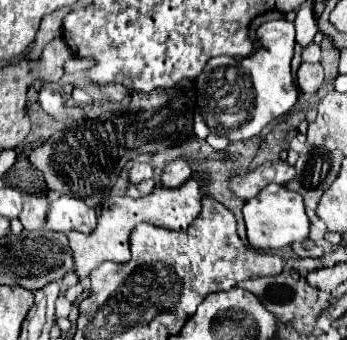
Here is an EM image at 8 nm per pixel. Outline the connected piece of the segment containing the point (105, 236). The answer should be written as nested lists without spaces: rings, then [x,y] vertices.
[[[187,180],[181,188],[155,188],[151,196],[143,198],[129,198],[129,196],[119,196],[119,198],[109,198],[99,212],[97,218],[97,228],[91,234],[79,234],[79,232],[69,232],[69,248],[73,252],[73,270],[79,280],[87,278],[93,268],[103,264],[105,260],[111,262],[127,262],[129,260],[129,234],[139,222],[149,222],[161,228],[169,230],[187,230],[187,226],[195,220],[195,216],[201,210],[201,192],[199,184],[195,180]]]

